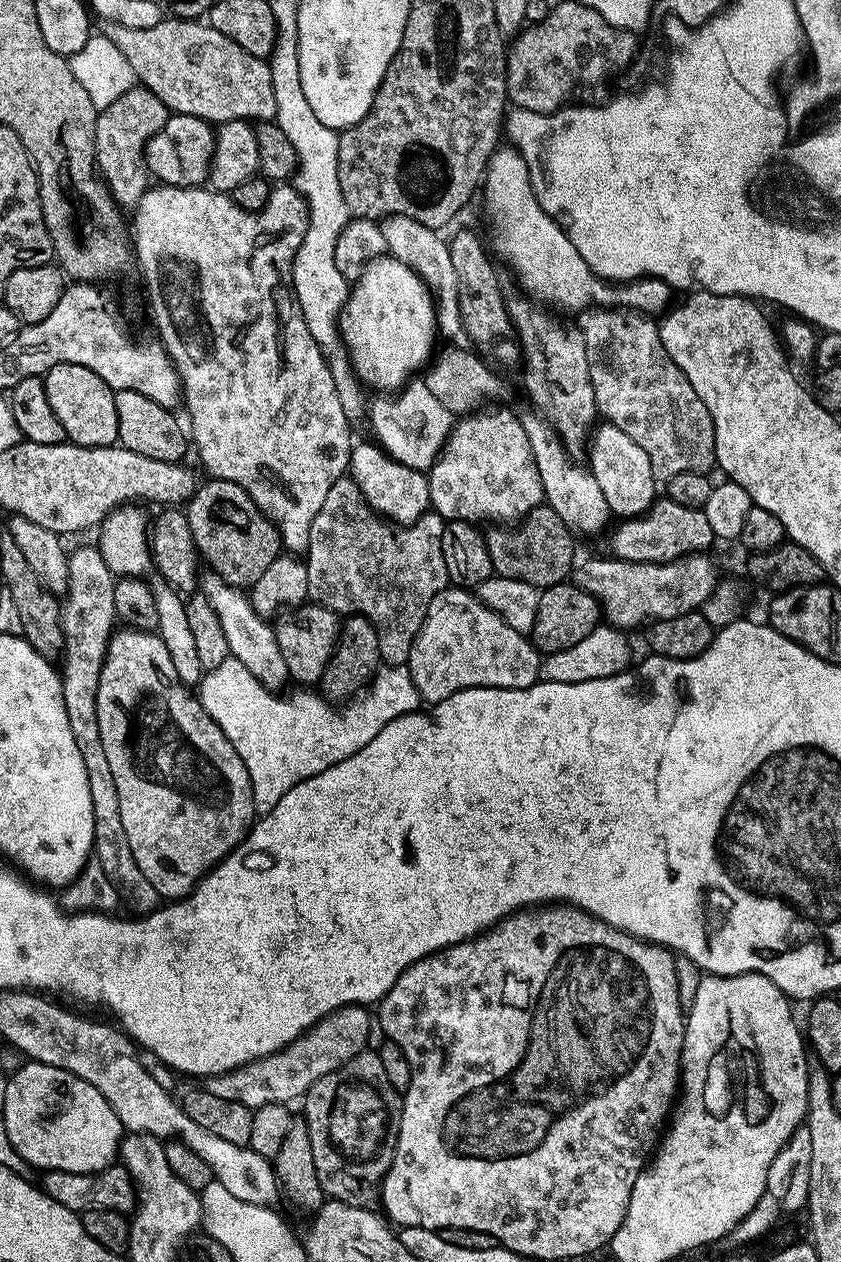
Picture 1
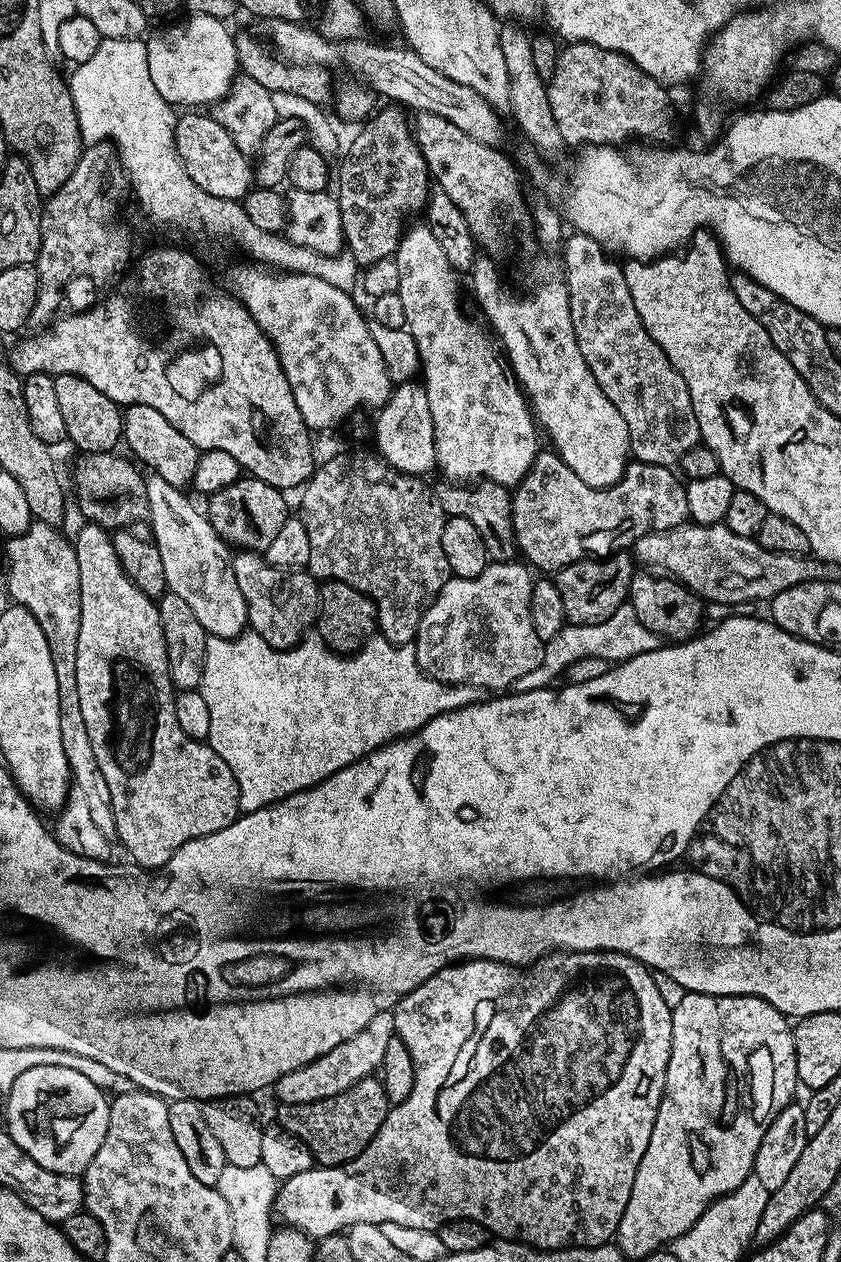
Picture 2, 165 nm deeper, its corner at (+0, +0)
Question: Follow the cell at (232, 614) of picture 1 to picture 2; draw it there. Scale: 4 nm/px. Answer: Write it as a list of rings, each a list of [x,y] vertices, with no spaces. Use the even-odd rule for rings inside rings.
[[[152,474],[144,485],[152,524],[150,536],[158,546],[158,554],[162,554],[168,591],[189,604],[209,636],[233,640],[248,628],[248,607],[238,588],[238,578],[234,578],[229,545],[216,533],[207,515],[201,509],[199,512],[181,489],[170,486],[166,478]]]

